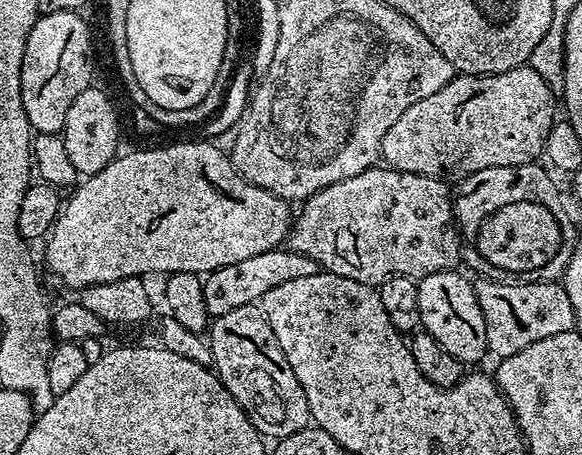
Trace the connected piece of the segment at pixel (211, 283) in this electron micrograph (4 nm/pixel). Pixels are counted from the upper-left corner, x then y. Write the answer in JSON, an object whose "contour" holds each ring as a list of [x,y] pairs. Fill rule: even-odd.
{"contour":[[[282,246],[273,248],[269,253],[257,253],[257,257],[248,257],[246,261],[237,261],[237,265],[219,267],[203,279],[208,316],[229,313],[229,309],[241,309],[241,305],[246,303],[258,304],[269,289],[277,289],[277,285],[285,285],[285,281],[297,281],[297,277],[313,277],[320,270],[317,261]]]}

